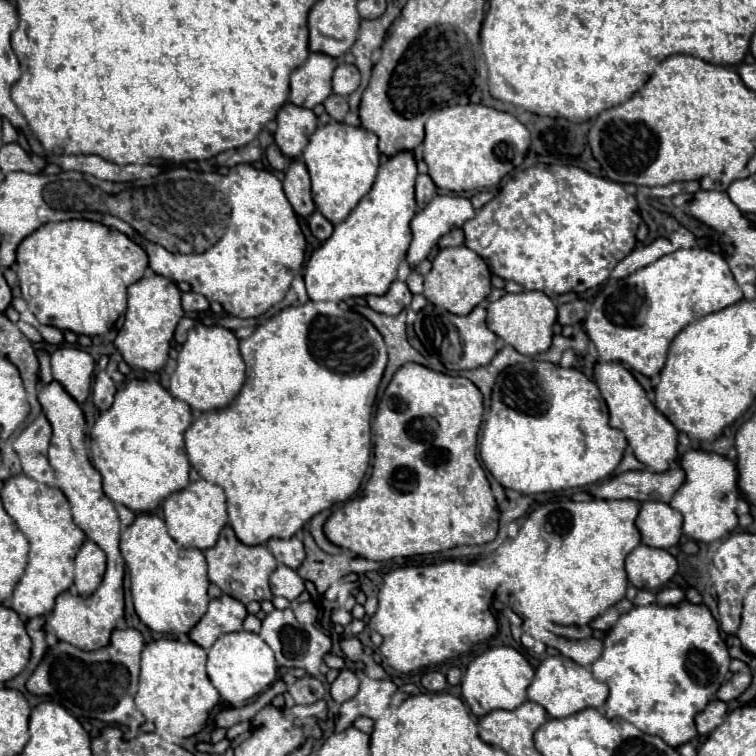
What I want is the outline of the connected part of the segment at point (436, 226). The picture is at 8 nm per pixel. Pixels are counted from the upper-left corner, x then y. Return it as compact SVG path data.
M434 196L434 200L414 216L412 228L412 244L408 248L408 264L414 268L420 264L436 240L456 228L460 228L466 220L474 216L472 202L464 196Z

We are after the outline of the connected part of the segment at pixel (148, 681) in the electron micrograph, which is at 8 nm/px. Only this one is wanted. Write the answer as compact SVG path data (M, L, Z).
M160 638L144 646L140 668L140 686L134 702L148 720L154 720L158 732L166 730L186 738L204 728L208 712L220 702L220 694L206 674L204 648L194 642Z

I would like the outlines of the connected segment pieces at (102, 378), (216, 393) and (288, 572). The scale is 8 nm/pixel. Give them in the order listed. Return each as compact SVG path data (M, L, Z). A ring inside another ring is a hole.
M98 372L94 378L94 390L92 390L92 400L98 410L108 410L114 402L116 386L112 378L106 372Z
M196 324L178 354L178 366L170 378L170 394L194 410L214 410L228 406L244 384L244 360L238 350L238 338L222 326Z
M278 566L270 576L270 588L274 596L284 596L288 600L296 600L304 590L304 580L296 574L296 570Z

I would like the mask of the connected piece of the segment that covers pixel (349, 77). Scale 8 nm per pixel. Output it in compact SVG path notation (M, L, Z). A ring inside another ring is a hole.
M338 64L336 70L334 70L334 76L332 76L332 90L334 94L340 94L340 96L348 96L352 94L360 84L360 72L354 64Z

